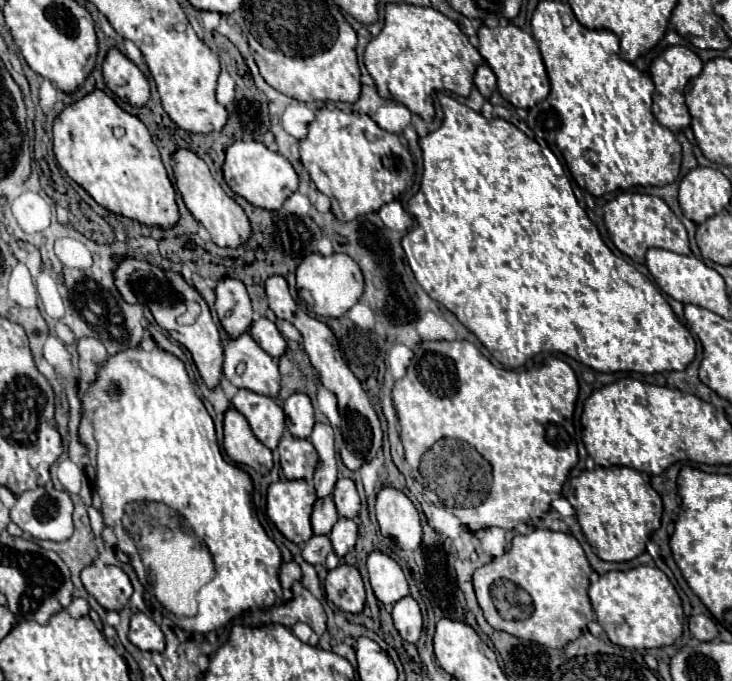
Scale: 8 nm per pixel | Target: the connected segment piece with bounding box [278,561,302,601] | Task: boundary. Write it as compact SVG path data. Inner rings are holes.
M288 561L288 563L282 563L282 567L280 567L280 571L278 571L278 577L280 577L280 585L282 585L282 589L284 589L284 599L288 601L288 599L292 597L290 587L292 587L294 581L300 581L302 571L300 571L300 567L298 567L296 561Z

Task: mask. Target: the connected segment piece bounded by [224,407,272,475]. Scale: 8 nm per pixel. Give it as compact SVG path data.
M234 407L224 417L224 451L234 463L248 465L260 475L272 469L272 451L254 437L248 421Z

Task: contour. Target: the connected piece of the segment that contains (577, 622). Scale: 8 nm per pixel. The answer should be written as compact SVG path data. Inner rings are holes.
M534 529L528 535L516 535L510 549L502 557L496 557L488 565L476 569L472 583L478 605L482 607L486 621L494 629L506 631L520 639L542 643L546 647L562 649L570 641L578 639L586 625L594 619L594 609L586 593L590 573L592 567L584 557L580 543L572 535L548 529ZM496 579L512 579L512 583L520 583L520 587L524 587L524 591L532 595L532 619L524 619L524 623L508 623L508 619L500 619L496 611L490 611L492 595L488 595L488 587L492 587Z

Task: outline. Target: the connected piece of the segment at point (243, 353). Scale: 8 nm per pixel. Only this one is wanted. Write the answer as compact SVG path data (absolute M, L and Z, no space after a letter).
M244 333L224 347L224 377L240 387L254 393L276 397L280 391L278 363L258 347L258 343Z

